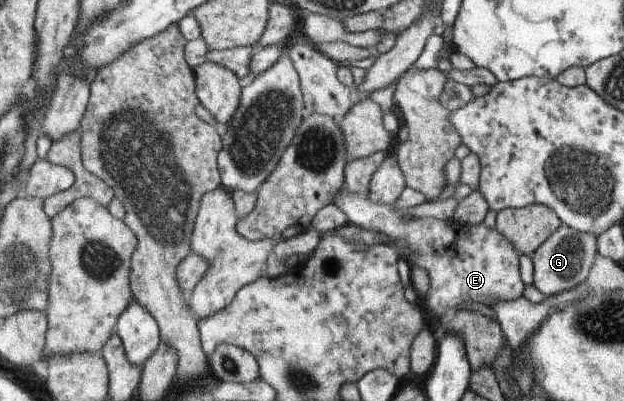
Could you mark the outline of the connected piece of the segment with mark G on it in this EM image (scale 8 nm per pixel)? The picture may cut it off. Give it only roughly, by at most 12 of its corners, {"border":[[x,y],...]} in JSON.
{"border":[[562,224],[530,257],[536,293],[584,282],[596,236]]}

